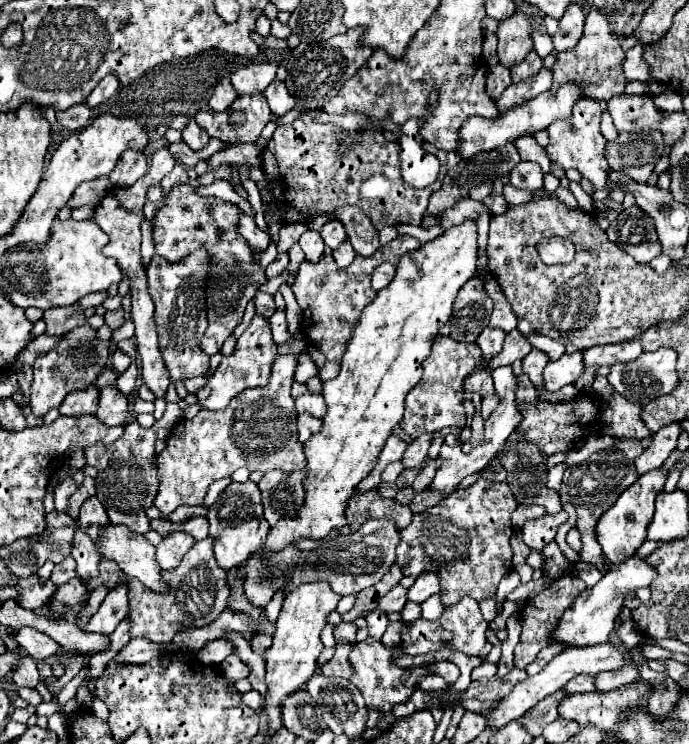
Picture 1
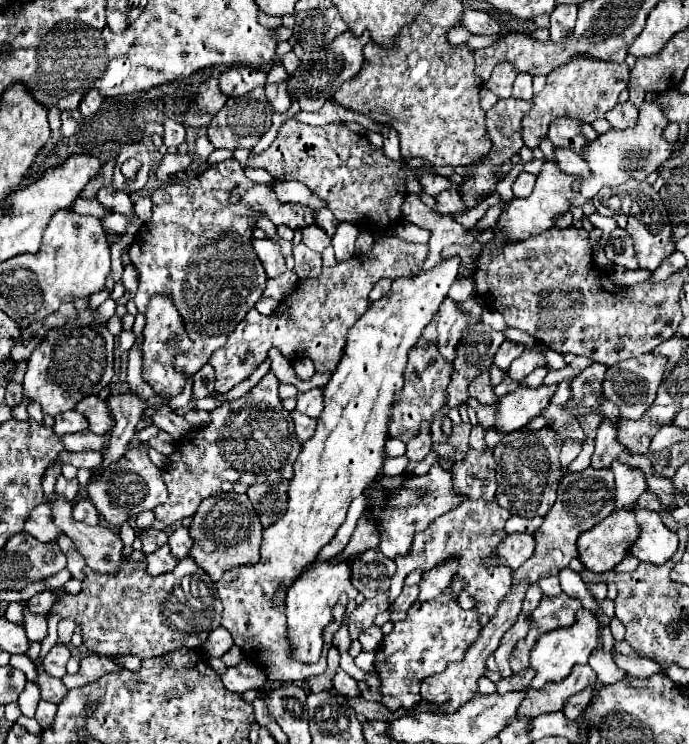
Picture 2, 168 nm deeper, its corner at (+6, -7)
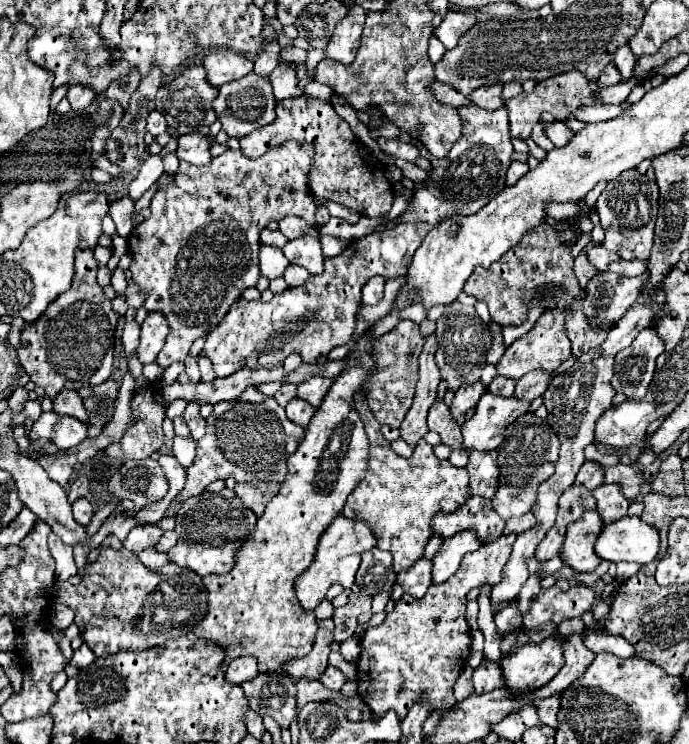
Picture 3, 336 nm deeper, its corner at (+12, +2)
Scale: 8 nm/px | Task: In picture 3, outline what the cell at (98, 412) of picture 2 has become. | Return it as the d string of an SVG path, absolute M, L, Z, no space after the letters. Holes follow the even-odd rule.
M68 390L68 392L60 392L60 396L56 396L54 400L54 412L58 414L66 414L66 416L74 416L78 420L82 420L84 424L88 422L88 410L84 408L84 400L76 390Z

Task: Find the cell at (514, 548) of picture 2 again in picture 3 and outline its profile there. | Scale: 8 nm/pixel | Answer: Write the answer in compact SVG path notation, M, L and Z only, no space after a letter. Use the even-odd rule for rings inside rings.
M504 534L500 540L466 554L458 572L444 584L432 584L424 598L418 600L402 594L386 620L362 634L358 694L372 708L372 712L382 716L388 708L394 708L394 712L404 718L408 708L420 700L420 692L428 692L428 696L432 696L436 710L448 708L456 702L452 686L468 662L472 642L470 628L466 624L466 594L484 582L500 582L500 572L512 552L514 540L516 534Z

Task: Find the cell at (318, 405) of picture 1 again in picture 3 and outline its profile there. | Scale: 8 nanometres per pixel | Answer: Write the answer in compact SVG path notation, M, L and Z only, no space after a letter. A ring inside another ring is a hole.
M312 376L312 378L308 378L308 380L304 380L304 382L298 384L298 396L302 400L306 400L308 404L312 404L314 408L318 408L330 386L332 386L330 378Z

